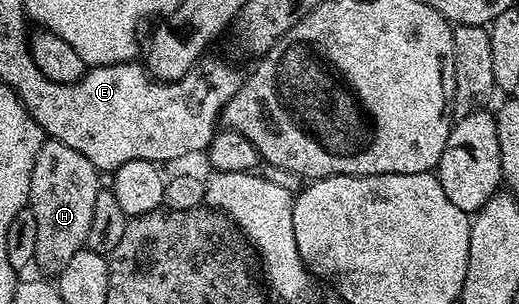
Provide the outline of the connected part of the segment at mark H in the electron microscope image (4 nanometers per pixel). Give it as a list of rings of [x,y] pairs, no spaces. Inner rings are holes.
[[[44,139],[33,162],[29,201],[33,218],[37,218],[36,269],[58,274],[65,262],[69,262],[69,258],[86,245],[89,222],[93,218],[93,202],[97,202],[97,194],[101,190],[99,179],[99,169],[85,158],[85,154],[77,154],[77,150],[73,150],[73,146],[65,146],[65,142]]]

